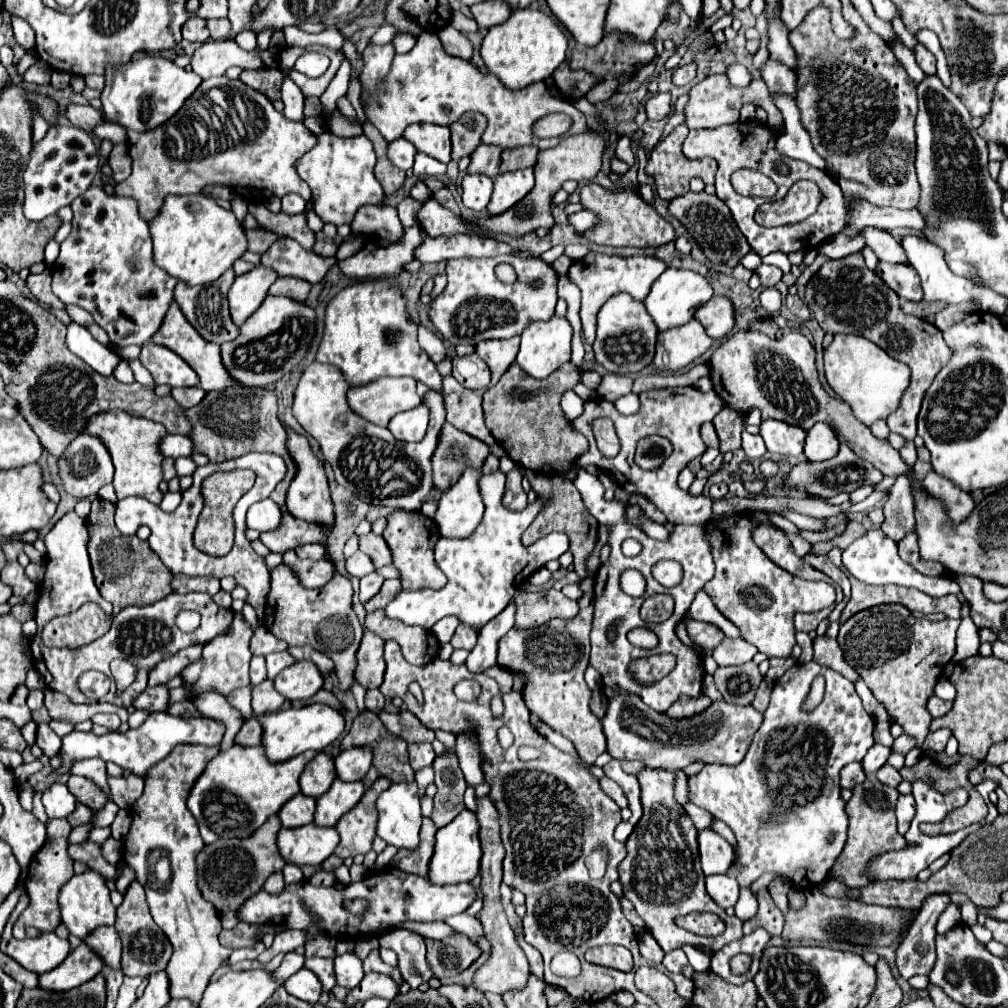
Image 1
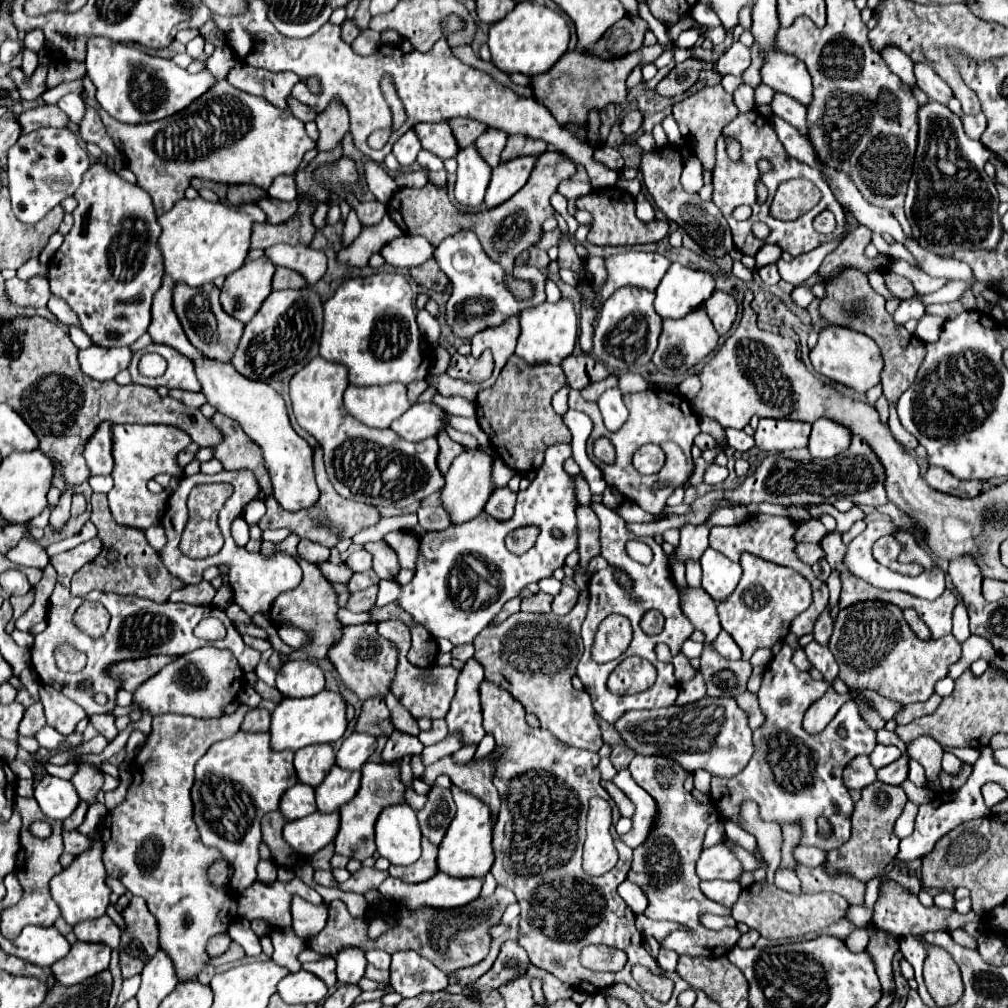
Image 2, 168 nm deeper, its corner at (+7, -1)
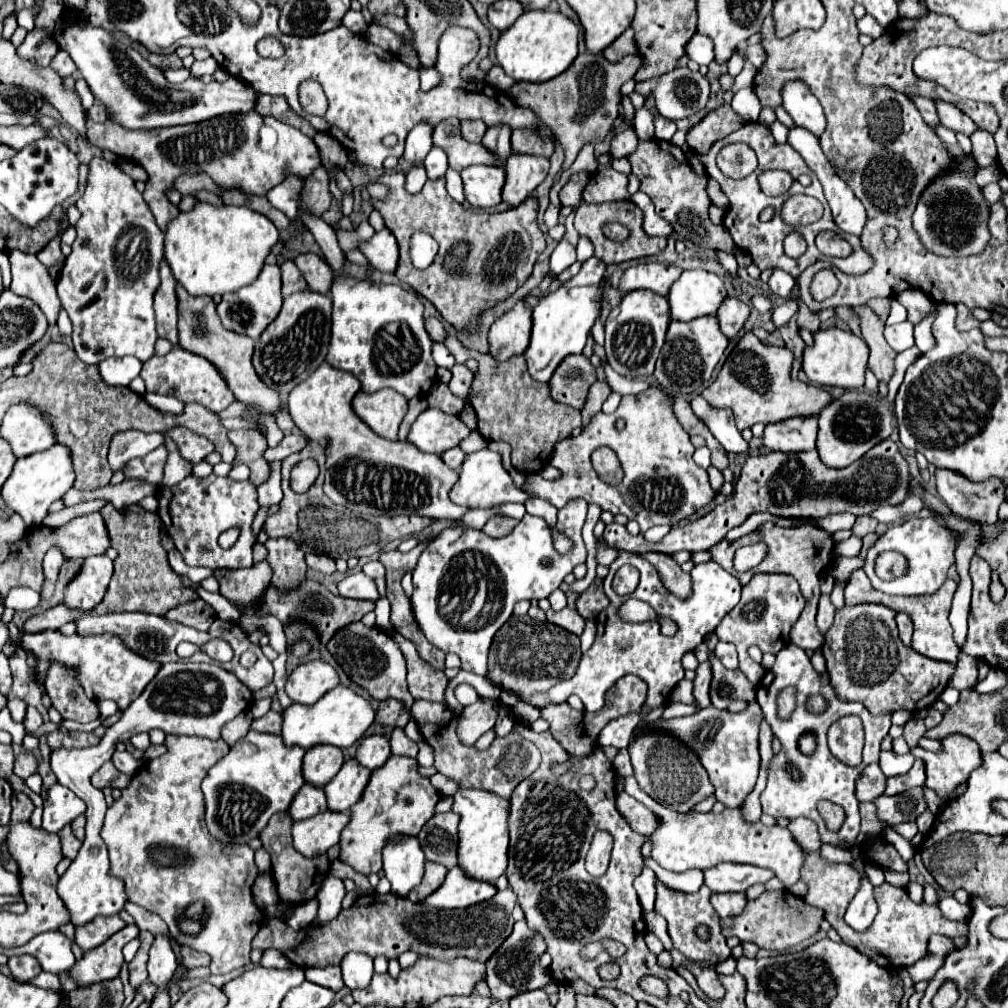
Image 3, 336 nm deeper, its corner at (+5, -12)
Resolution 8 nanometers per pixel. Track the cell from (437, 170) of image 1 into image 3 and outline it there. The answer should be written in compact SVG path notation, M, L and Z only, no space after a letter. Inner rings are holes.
M437 146L431 148L431 152L425 158L425 170L427 170L427 176L431 180L445 176L445 172L447 172L447 154L445 154L443 148L437 148Z

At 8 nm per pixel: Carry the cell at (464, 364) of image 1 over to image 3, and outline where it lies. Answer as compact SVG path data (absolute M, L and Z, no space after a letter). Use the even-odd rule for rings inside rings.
M455 364L453 366L453 378L449 382L449 390L459 396L459 398L465 398L469 388L471 388L471 382L473 382L473 374L471 370L465 366L465 364Z

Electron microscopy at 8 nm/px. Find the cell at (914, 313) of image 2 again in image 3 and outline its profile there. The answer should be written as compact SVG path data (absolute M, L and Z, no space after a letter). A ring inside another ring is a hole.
M901 322L895 326L885 326L885 340L895 352L903 352L911 348L913 342L913 324L911 322Z

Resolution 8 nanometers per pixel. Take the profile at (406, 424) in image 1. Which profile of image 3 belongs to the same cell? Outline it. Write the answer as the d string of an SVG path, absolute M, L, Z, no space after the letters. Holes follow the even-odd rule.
M427 408L415 420L409 442L413 442L423 452L443 454L449 448L455 448L461 440L465 440L471 430L451 414L445 414L439 408Z

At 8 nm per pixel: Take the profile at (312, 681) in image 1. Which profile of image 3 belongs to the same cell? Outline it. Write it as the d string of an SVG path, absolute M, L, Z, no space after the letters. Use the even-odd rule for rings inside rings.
M311 660L311 662L299 664L289 674L285 690L293 698L293 702L313 704L337 684L340 684L340 679L331 664L323 660Z

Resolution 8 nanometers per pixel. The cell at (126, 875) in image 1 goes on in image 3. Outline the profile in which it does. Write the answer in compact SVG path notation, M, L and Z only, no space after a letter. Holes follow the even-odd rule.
M125 926L117 934L113 934L103 946L85 952L81 960L75 962L75 966L69 970L71 976L79 982L79 986L91 986L95 982L105 982L115 976L119 976L123 966L123 946L139 936L137 926Z

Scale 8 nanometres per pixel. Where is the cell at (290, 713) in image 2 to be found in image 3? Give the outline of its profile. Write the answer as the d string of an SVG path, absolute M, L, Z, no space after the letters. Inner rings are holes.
M335 686L335 690L329 690L319 702L315 702L311 706L291 704L283 712L283 716L285 716L285 722L283 722L281 736L287 746L297 744L307 750L315 744L333 744L337 748L347 748L363 738L363 734L375 720L375 710L369 700L365 700L351 688Z

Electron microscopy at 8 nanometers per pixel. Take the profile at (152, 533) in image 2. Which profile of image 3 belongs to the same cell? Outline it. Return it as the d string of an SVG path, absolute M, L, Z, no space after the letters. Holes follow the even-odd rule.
M183 578L183 584L185 584L185 586L195 588L199 597L204 600L206 604L211 605L211 607L215 610L217 618L235 623L239 621L241 613L219 592L212 593L203 590L199 584L191 582L189 578Z

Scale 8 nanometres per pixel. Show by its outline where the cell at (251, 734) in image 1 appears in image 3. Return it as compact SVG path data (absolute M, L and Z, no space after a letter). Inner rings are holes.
M269 710L263 718L259 720L253 720L251 724L251 730L255 732L269 732L269 734L279 734L281 730L281 724L283 724L283 714L281 712L273 712Z

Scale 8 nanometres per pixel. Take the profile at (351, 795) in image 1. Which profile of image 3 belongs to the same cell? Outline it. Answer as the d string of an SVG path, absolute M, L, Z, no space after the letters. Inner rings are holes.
M355 758L347 760L343 768L335 774L335 778L323 788L327 794L329 810L333 812L347 812L363 794L367 782L369 782L371 770L365 766L359 766Z

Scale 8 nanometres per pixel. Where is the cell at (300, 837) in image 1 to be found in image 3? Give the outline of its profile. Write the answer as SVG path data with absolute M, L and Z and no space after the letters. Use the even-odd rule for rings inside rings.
M325 810L315 818L305 818L293 824L293 846L307 858L325 854L327 848L339 842L341 830L347 826L349 814L335 814Z

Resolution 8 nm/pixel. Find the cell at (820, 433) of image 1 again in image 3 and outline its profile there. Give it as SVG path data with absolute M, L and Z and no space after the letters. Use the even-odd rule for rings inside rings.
M845 390L839 398L833 398L831 404L827 404L827 408L819 412L819 458L829 468L845 468L867 454L879 442L887 440L895 426L897 424L891 414L891 404L887 404L879 394L871 394L867 390Z

